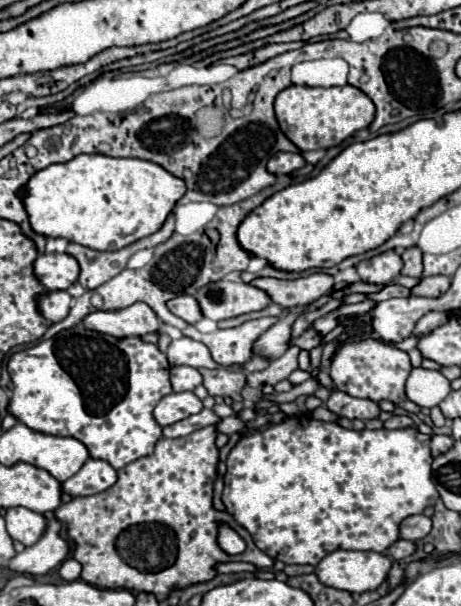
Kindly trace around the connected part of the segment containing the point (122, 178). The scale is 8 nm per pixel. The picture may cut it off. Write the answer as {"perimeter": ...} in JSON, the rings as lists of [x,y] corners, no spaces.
{"perimeter":[[[101,153],[77,155],[67,163],[53,163],[27,181],[21,189],[21,201],[29,215],[31,229],[45,237],[65,237],[95,251],[117,251],[141,237],[155,233],[169,217],[173,205],[185,195],[185,183],[165,171],[161,165],[143,159],[117,159]]]}

